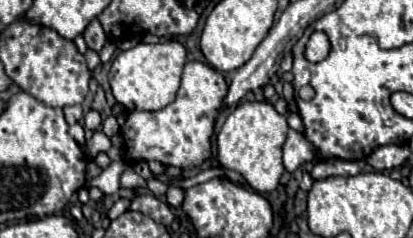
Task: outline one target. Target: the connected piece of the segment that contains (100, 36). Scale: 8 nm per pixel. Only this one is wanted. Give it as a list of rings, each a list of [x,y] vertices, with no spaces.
[[[93,18],[89,22],[89,26],[83,32],[83,38],[85,38],[85,42],[87,42],[87,46],[91,50],[99,52],[103,48],[103,44],[105,44],[105,32],[103,32],[103,28],[101,28],[101,24],[99,24],[97,18]]]

